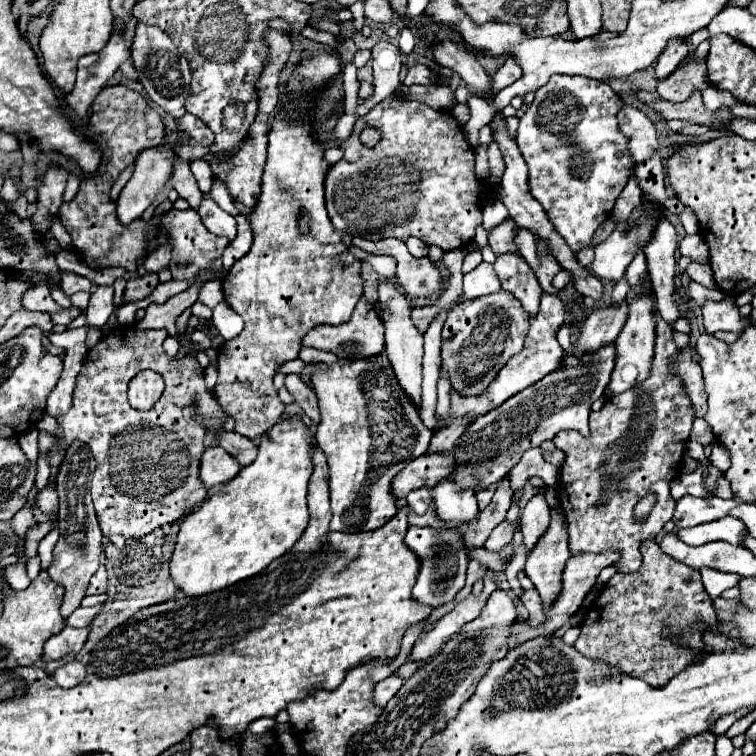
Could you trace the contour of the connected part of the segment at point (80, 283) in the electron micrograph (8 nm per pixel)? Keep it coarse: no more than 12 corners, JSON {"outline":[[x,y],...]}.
{"outline":[[63,272],[61,290],[69,296],[89,292],[91,282],[79,274]]}

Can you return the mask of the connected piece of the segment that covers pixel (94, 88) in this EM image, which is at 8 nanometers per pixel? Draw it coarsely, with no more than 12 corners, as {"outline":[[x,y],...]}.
{"outline":[[113,32],[101,52],[83,56],[65,102],[81,118],[97,92],[131,56]]}

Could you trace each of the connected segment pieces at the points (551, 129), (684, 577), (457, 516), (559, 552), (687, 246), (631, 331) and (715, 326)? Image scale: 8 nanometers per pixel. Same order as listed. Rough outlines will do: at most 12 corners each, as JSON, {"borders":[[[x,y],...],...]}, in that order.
{"borders":[[[553,74],[519,118],[529,192],[575,254],[633,166],[609,84]],[[641,542],[613,574],[575,648],[663,686],[705,652],[745,648],[719,632],[701,574]],[[449,478],[433,488],[443,522],[469,524],[479,514],[475,492]],[[551,508],[545,534],[527,554],[525,574],[545,606],[561,590],[569,560],[567,524]],[[699,234],[685,236],[679,244],[681,256],[701,260],[709,248]],[[649,286],[629,290],[605,394],[649,376],[655,344]],[[733,296],[705,300],[705,330],[741,332],[751,316],[741,316]]]}

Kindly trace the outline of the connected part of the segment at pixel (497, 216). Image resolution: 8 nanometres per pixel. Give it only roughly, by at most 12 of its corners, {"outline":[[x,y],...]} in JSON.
{"outline":[[500,201],[483,208],[482,226],[489,231],[507,216]]}

